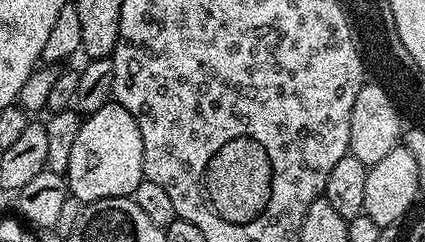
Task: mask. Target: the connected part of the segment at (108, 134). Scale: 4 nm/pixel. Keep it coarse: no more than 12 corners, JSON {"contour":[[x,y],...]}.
{"contour":[[121,104],[80,121],[66,173],[81,202],[132,196],[142,134]]}

